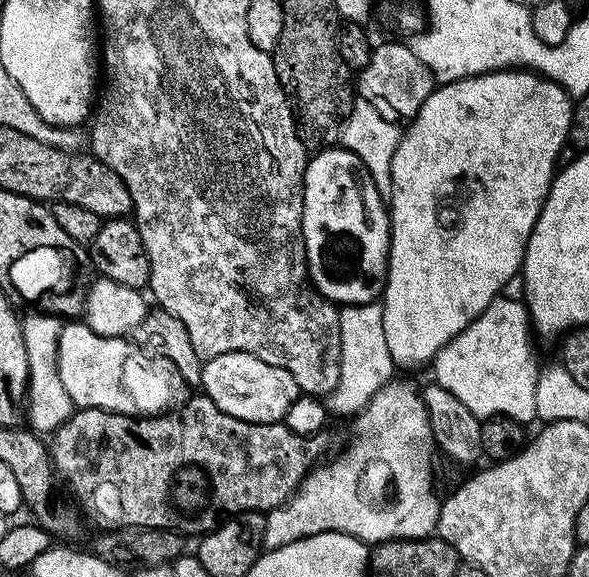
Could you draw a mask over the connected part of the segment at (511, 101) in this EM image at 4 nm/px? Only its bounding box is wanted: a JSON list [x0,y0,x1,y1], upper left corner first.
[381,68,571,367]

